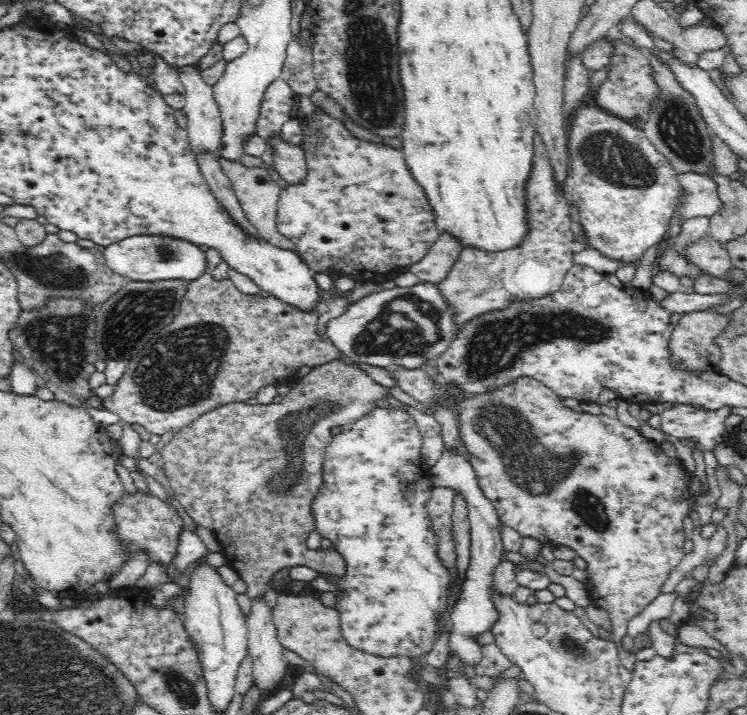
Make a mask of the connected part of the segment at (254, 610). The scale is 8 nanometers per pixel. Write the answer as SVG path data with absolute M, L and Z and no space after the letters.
M261 598L253 599L248 608L248 614L243 614L244 626L246 629L246 648L244 659L247 659L248 664L248 678L250 678L250 686L258 692L265 691L268 693L273 688L280 684L286 672L286 662L282 661L282 645L276 637L275 626L269 618L269 606L265 613L264 603Z

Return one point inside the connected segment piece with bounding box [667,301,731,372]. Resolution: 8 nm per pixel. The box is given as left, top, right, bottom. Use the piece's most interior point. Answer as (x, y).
(690, 339)

